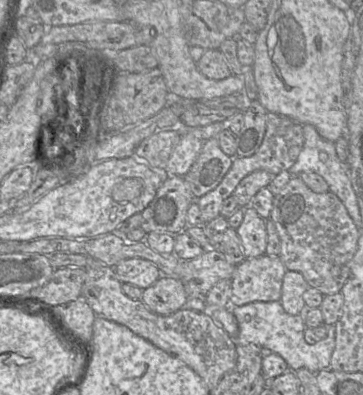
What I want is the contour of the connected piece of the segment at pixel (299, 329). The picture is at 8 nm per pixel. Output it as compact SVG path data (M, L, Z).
M280 300L271 302L255 301L241 306L231 307L231 312L238 322L238 334L235 337L235 344L247 345L255 344L260 346L265 352L274 352L280 355L288 364L289 370L296 371L306 368L313 373L328 369L332 352L335 348L335 324L327 324L327 336L318 340L314 344L308 344L304 339L306 328L300 314L290 315L283 309Z

